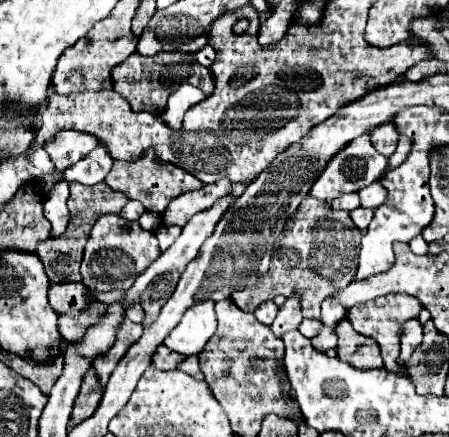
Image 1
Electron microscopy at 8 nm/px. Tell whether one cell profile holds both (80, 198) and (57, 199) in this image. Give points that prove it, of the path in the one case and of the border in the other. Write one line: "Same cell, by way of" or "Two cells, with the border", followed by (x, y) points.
Two cells, with the border (51, 237), (63, 236), (70, 221), (70, 211), (67, 205), (70, 195), (68, 182)

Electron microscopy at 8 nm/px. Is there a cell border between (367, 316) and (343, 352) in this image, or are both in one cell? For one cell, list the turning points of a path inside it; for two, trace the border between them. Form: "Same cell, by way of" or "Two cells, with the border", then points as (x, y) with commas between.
Two cells, with the border (346, 318), (351, 322), (353, 329), (357, 330), (357, 333), (373, 338), (379, 344), (380, 352), (384, 361), (384, 368)

